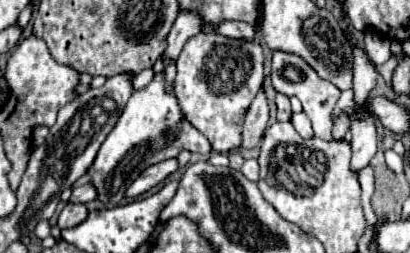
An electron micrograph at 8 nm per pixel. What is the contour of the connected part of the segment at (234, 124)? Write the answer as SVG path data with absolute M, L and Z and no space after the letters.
M199 31L191 37L179 59L175 91L183 117L199 129L217 153L241 145L241 127L247 107L263 85L263 51L255 41L237 41L215 31Z

